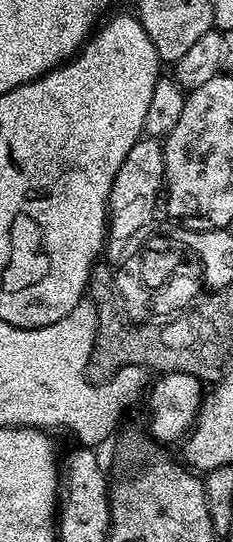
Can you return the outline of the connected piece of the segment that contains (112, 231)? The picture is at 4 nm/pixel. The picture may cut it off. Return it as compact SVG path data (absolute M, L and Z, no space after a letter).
M142 138L131 146L123 166L119 166L119 174L115 174L115 182L109 195L109 223L103 256L110 265L120 266L131 258L144 241L151 235L149 227L153 224L153 211L157 208L157 195L162 195L165 183L165 153L162 141L157 138Z

